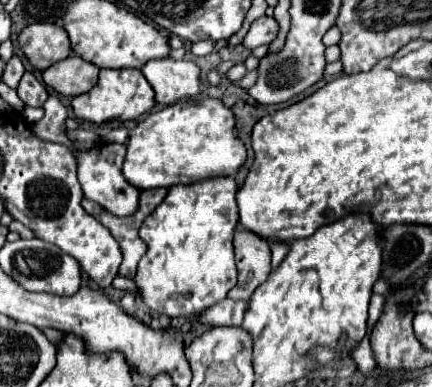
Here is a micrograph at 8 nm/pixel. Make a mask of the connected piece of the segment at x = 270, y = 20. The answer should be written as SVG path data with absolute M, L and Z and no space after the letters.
M261 16L247 32L243 46L249 50L255 50L257 46L263 46L263 44L267 46L277 38L277 32L279 32L279 24L277 24L275 16Z

